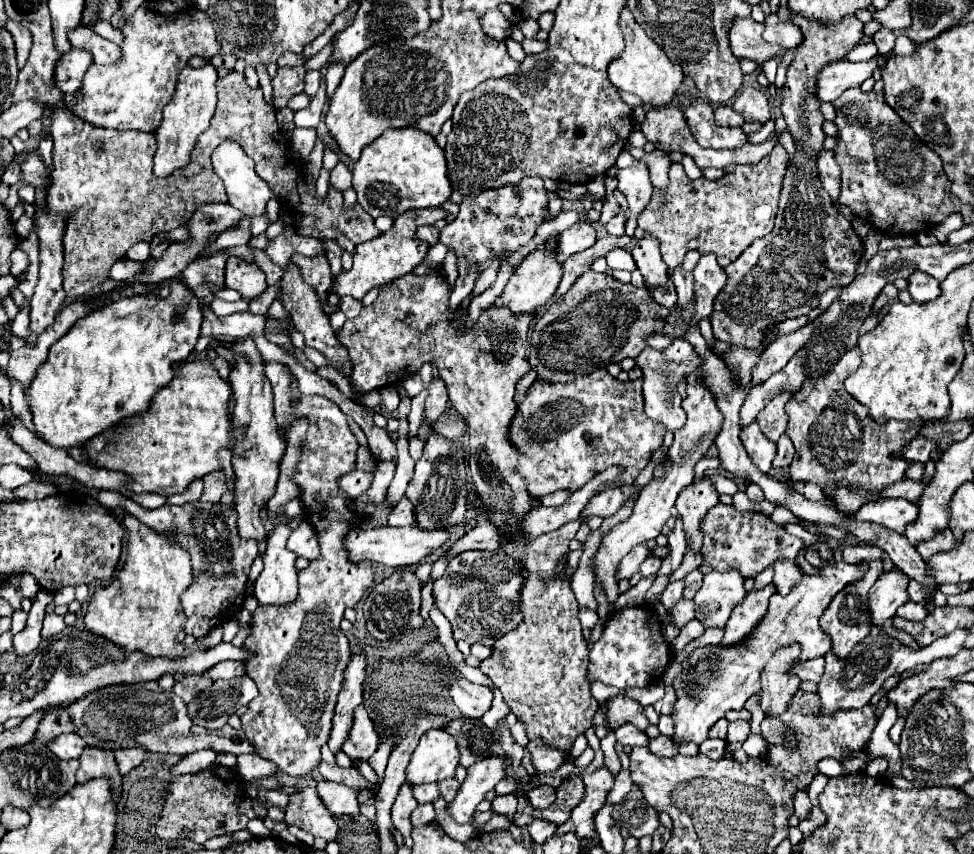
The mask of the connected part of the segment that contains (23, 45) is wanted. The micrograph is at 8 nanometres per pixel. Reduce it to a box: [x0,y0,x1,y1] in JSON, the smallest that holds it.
[7,20,31,68]

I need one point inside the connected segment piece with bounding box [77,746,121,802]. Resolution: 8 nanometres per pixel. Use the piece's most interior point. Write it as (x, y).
(96, 762)

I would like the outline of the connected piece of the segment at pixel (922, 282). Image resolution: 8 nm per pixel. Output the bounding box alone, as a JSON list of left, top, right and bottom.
[907,272,941,304]

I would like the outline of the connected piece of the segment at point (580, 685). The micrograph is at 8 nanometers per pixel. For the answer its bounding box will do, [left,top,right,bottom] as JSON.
[481,522,597,750]

